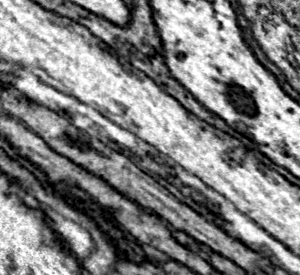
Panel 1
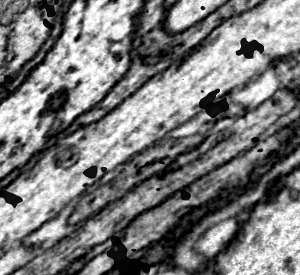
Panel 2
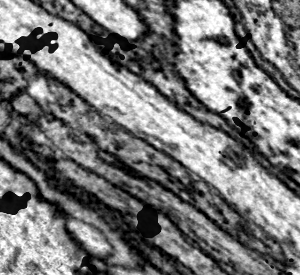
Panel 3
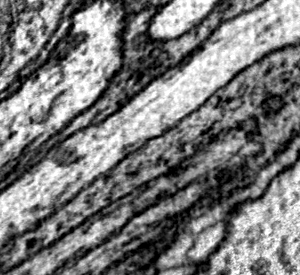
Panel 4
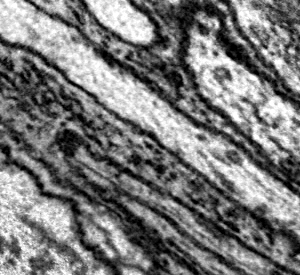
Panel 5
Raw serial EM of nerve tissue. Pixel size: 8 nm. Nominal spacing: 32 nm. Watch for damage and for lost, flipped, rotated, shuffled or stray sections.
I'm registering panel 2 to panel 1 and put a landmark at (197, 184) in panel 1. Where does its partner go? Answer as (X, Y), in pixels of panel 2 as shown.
(104, 183)

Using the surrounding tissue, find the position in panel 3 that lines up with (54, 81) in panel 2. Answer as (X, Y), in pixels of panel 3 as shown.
(246, 82)

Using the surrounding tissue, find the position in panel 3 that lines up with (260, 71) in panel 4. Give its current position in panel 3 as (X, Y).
(38, 73)

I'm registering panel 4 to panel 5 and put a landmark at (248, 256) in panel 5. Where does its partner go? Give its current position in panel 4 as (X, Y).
(51, 254)

